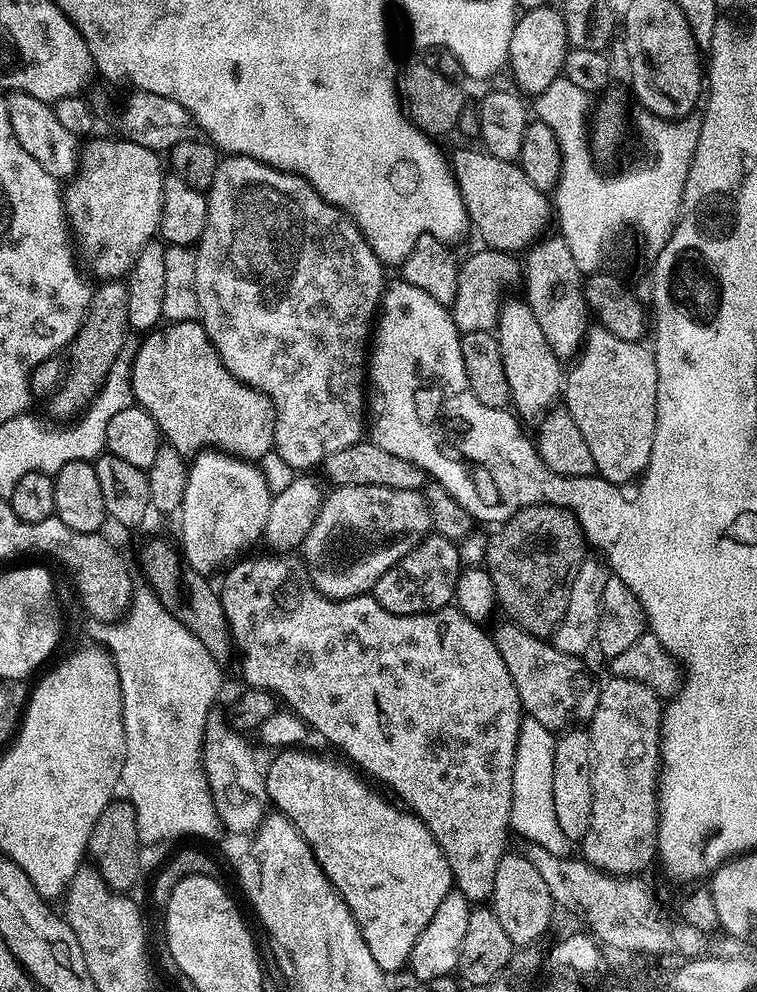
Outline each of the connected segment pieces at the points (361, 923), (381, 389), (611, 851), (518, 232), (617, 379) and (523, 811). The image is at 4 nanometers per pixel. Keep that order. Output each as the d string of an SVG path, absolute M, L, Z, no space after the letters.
M297 746L277 751L273 755L276 757L269 764L266 764L264 789L268 791L269 801L274 805L275 811L281 812L298 829L302 834L302 838L306 838L318 866L322 868L328 876L328 881L336 887L336 892L346 902L346 906L350 910L362 938L366 938L366 946L370 946L370 954L374 954L374 962L378 962L378 966L385 974L393 974L392 972L398 971L400 967L403 969L407 965L410 954L414 950L414 942L418 942L418 934L422 934L422 930L426 930L430 918L434 918L434 910L438 910L438 906L442 906L446 894L453 891L454 881L450 866L446 862L446 854L442 854L434 834L415 814L403 807L400 807L401 809L395 808L390 801L383 800L371 788L373 785L355 767L349 766L347 763L344 763L345 765L339 764L338 761L331 760L328 756L311 756L310 753L303 752L304 750L303 747Z
M396 278L393 284L391 281L385 287L384 295L380 297L378 319L374 324L374 347L370 352L370 399L366 404L366 432L372 443L382 446L382 450L387 450L398 458L406 458L406 462L414 462L414 466L422 469L427 477L437 484L446 486L446 490L458 502L458 506L465 508L472 516L473 521L479 523L481 520L484 524L492 524L491 526L505 524L514 514L535 504L546 503L552 504L556 508L575 509L577 507L575 505L577 481L554 474L546 466L546 462L542 462L539 452L536 451L535 443L524 437L523 426L525 427L525 425L508 408L482 406L482 402L478 402L478 398L474 398L474 390L470 390L470 382L466 382L466 366L462 366L461 335L462 333L452 320L451 311L434 298L430 298L430 294L426 294L426 290L418 290L418 286L410 286L402 278Z
M612 676L608 678L605 684L600 688L600 697L598 706L594 710L591 720L587 721L586 731L590 742L592 743L592 809L590 810L590 826L586 830L582 847L583 859L593 867L608 873L611 876L631 877L633 874L640 874L648 863L657 859L656 854L656 821L658 813L656 810L656 789L660 778L660 713L662 711L661 697L657 696L650 686L646 686L637 680L622 678L621 676Z
M456 148L450 152L452 176L456 179L456 185L462 194L468 223L474 232L476 228L477 234L485 240L483 243L494 251L511 254L523 253L549 231L548 219L550 221L553 219L553 205L550 203L549 197L538 190L538 186L530 183L530 178L526 178L519 163L492 156L486 150L479 151L475 152L472 148Z
M593 327L585 335L562 384L563 407L582 430L598 476L612 484L628 484L643 477L650 450L654 450L658 366L655 351L646 345L626 342L613 332Z
M525 715L520 721L518 746L514 754L514 778L512 779L512 805L508 815L511 831L516 832L529 845L537 844L551 854L567 857L570 841L558 826L554 815L554 746L557 737L553 729L542 726L533 716Z

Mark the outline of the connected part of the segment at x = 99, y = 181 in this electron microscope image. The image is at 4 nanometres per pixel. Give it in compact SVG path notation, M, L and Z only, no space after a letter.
M89 139L83 145L82 163L76 175L67 181L62 195L71 235L78 245L83 263L85 265L88 263L92 267L91 275L100 276L101 281L120 280L127 277L138 254L142 254L142 246L146 246L160 231L166 168L160 165L161 153L150 150L146 146L138 146L133 140L96 139Z

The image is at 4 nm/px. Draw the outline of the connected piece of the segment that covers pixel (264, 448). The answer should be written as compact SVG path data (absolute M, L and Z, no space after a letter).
M199 319L186 322L164 322L139 341L136 357L132 360L132 399L154 418L160 435L178 454L191 458L205 450L228 452L241 460L259 462L274 448L276 411L272 399L243 384L222 362L218 350L210 342Z

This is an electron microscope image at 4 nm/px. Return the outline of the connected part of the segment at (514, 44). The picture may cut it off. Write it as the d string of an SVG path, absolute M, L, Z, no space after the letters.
M546 2L541 8L521 11L512 31L507 63L510 72L512 68L517 82L520 83L519 91L535 98L542 90L546 90L546 86L550 86L550 82L561 79L569 47L566 22L559 7L551 8L551 3Z

